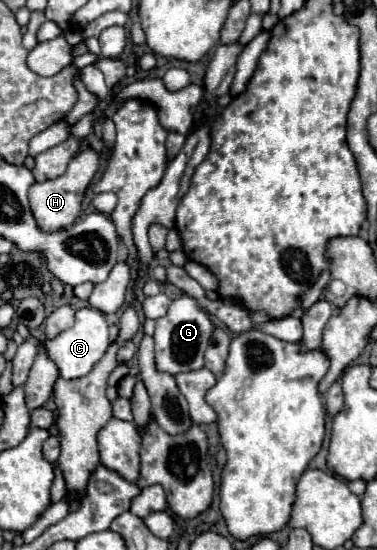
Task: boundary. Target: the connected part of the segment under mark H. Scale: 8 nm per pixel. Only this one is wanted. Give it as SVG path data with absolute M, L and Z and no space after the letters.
M92 148L80 150L68 164L68 170L56 178L56 180L46 180L44 184L34 184L28 192L32 216L42 232L56 232L60 228L68 228L74 224L74 220L80 214L80 204L84 198L84 192L88 184L92 182L94 174L98 170L98 154Z

